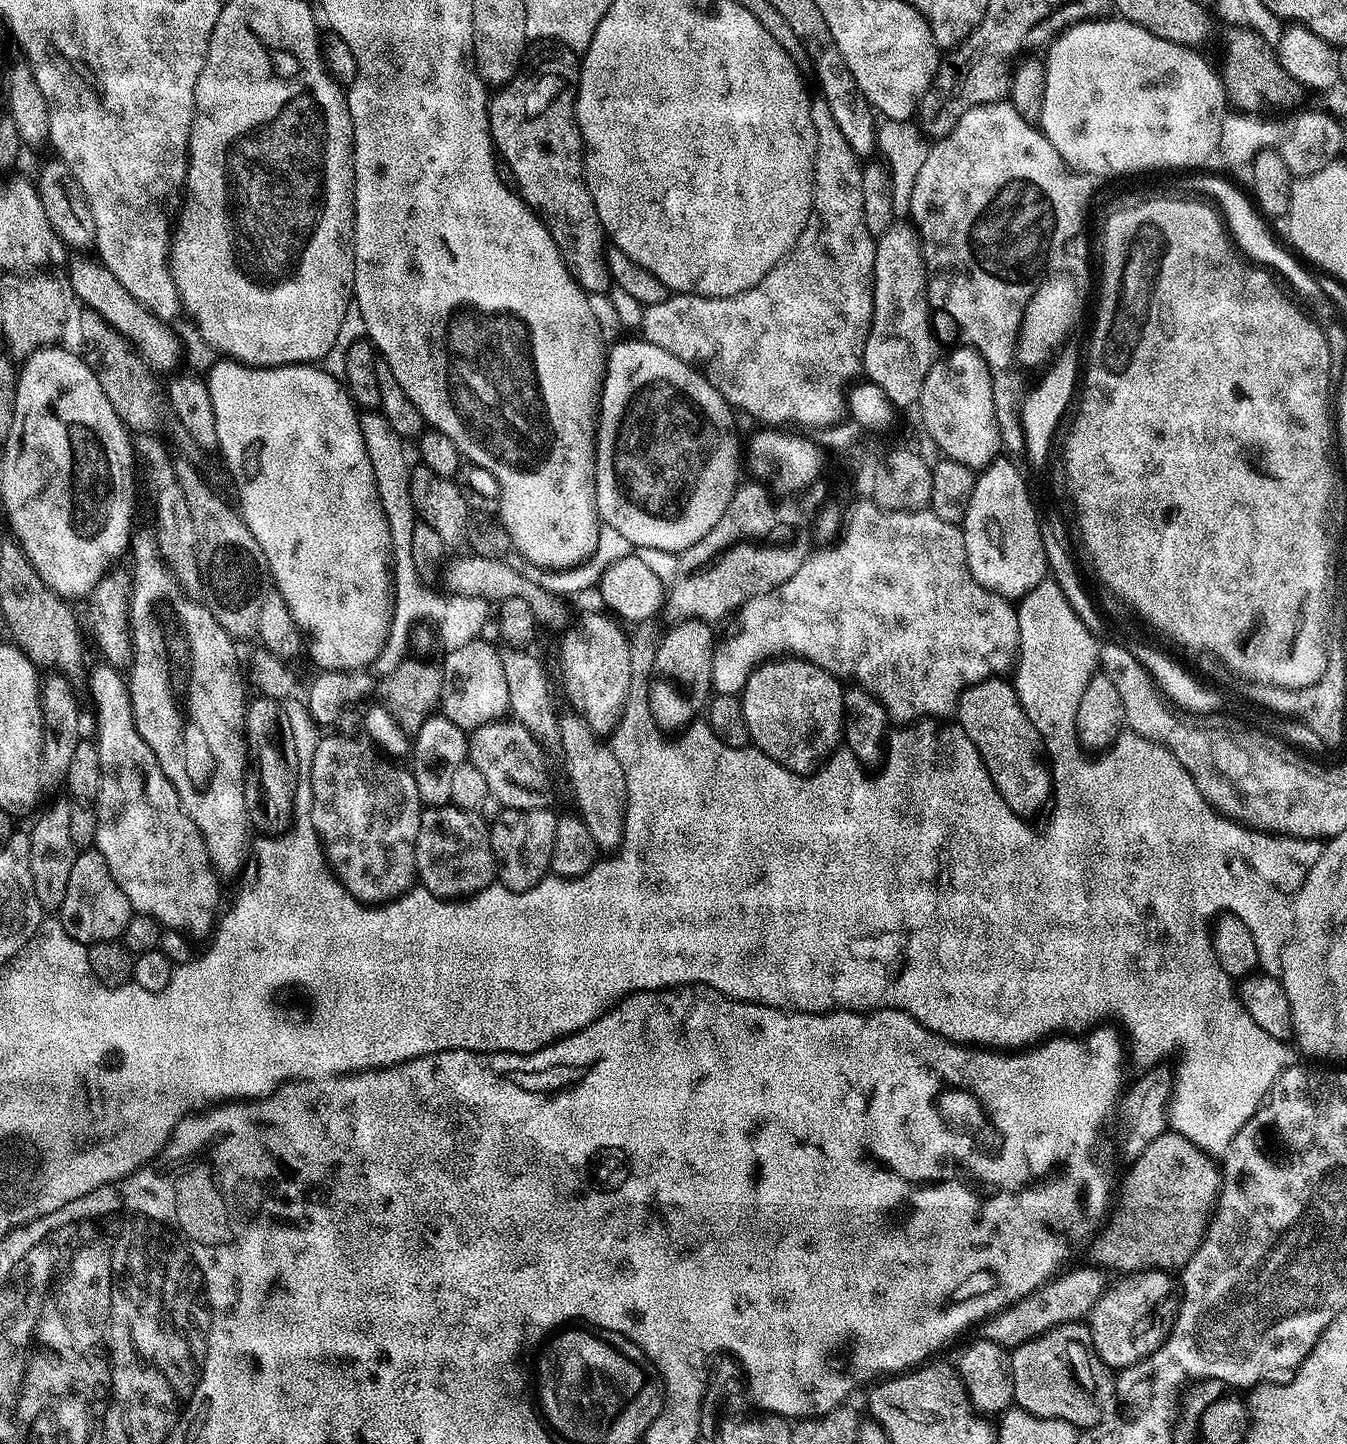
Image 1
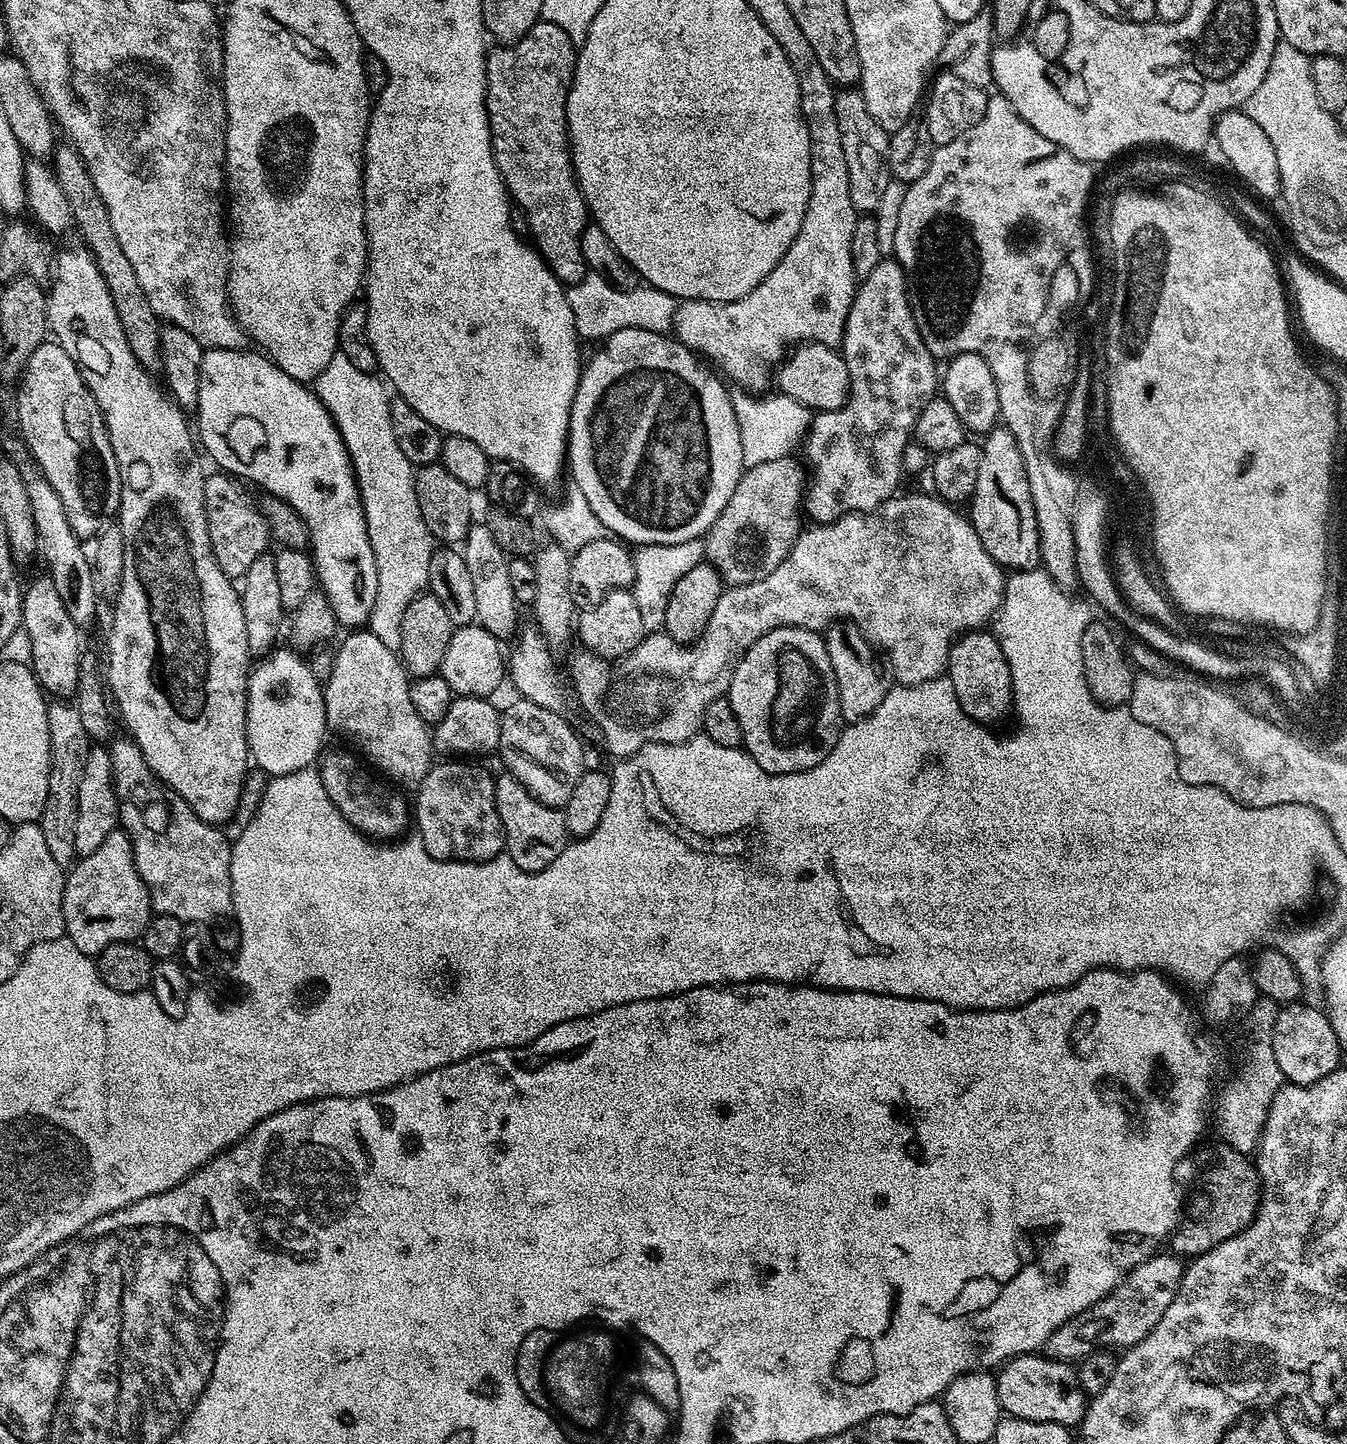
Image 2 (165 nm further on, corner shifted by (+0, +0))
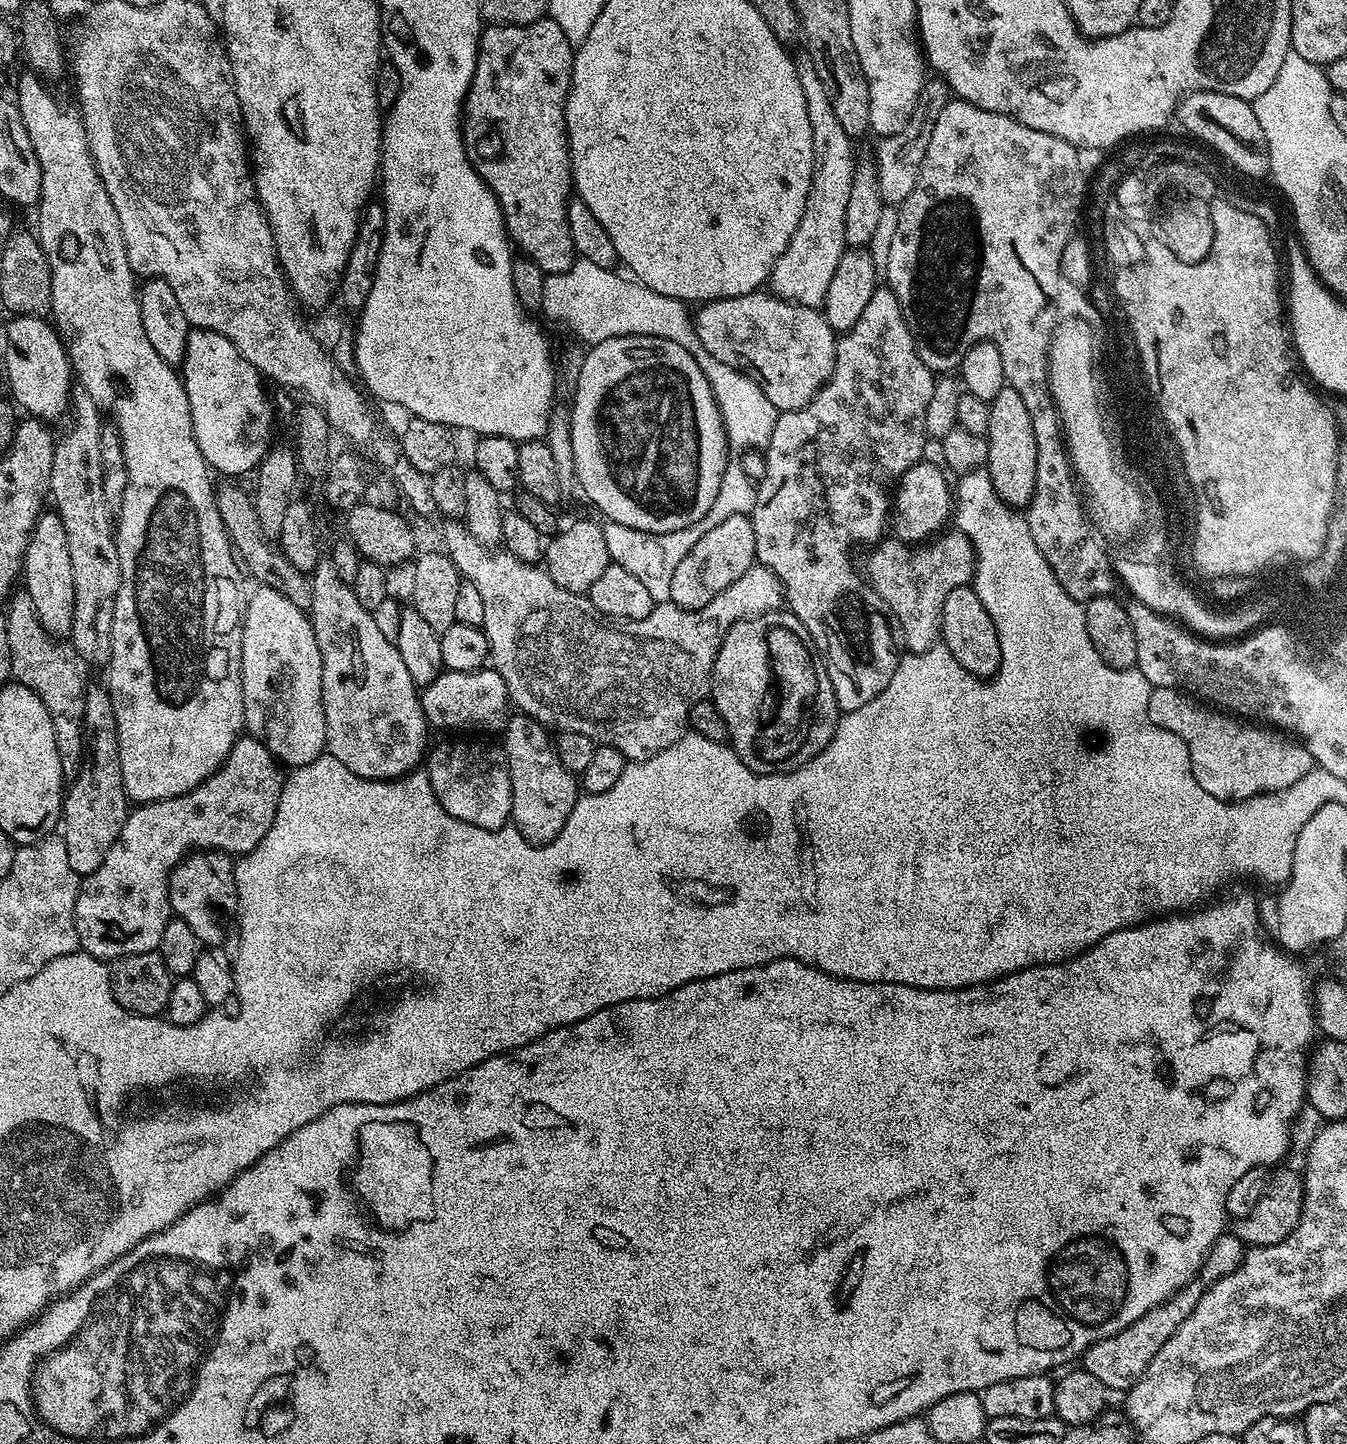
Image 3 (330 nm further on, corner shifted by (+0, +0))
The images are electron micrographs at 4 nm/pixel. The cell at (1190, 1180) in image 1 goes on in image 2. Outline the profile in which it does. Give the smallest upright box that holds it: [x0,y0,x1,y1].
[1170,1143,1260,1258]

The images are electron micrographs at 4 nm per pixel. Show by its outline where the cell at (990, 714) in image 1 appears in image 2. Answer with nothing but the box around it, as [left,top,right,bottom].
[946,630,1012,726]

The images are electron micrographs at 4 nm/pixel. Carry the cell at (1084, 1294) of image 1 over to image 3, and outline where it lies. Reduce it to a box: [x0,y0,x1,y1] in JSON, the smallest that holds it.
[1083,1231,1246,1394]

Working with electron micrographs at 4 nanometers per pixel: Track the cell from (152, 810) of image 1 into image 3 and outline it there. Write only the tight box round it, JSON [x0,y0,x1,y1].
[168,850,238,945]

